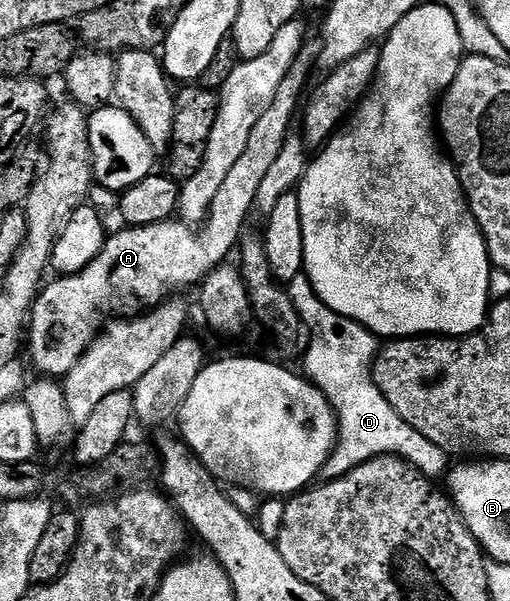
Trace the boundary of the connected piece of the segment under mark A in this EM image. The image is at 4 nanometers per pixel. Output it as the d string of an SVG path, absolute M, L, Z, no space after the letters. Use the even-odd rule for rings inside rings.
M306 43L289 67L283 82L279 82L279 90L275 90L271 106L263 110L263 118L255 122L255 130L251 130L251 138L247 138L243 154L235 166L231 166L231 174L227 174L223 186L219 186L215 202L211 202L209 207L209 215L200 225L201 233L184 222L126 226L106 239L101 253L83 271L73 276L58 275L53 278L57 280L50 279L42 287L33 304L31 327L27 332L27 352L29 348L29 360L37 374L45 378L63 378L97 339L103 328L101 319L104 316L132 317L138 311L137 300L146 304L146 309L156 309L166 303L170 294L177 294L180 288L200 285L214 268L230 259L229 251L238 247L245 219L249 211L254 211L259 186L263 186L267 170L274 164L275 158L279 158L279 150L283 150L294 129L303 104L301 94L305 87L306 90L310 87L309 75L318 60L318 45Z

